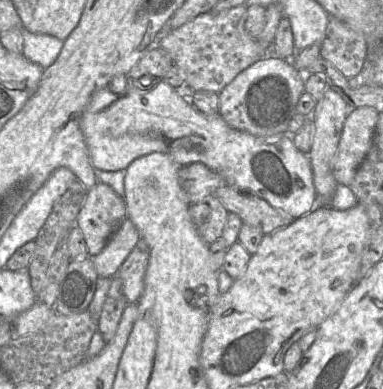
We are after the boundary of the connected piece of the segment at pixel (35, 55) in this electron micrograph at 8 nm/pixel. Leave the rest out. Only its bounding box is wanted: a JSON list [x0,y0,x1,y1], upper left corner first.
[22,26,64,69]

